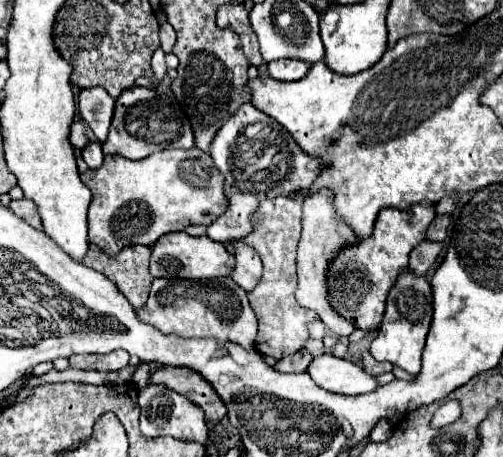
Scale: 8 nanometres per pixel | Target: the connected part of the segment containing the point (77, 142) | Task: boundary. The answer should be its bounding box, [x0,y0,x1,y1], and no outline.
[69,120,89,148]

